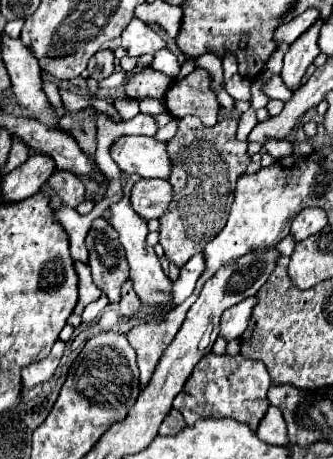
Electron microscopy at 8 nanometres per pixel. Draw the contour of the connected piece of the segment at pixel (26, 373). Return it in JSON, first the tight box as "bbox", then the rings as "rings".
{"bbox":[23,339,65,389],"rings":[[[59,339],[59,341],[55,341],[47,359],[33,363],[27,369],[23,369],[23,387],[27,389],[27,387],[39,385],[43,381],[49,381],[53,377],[57,365],[59,365],[59,361],[61,361],[61,357],[63,357],[63,351],[65,351],[65,343]]]}

